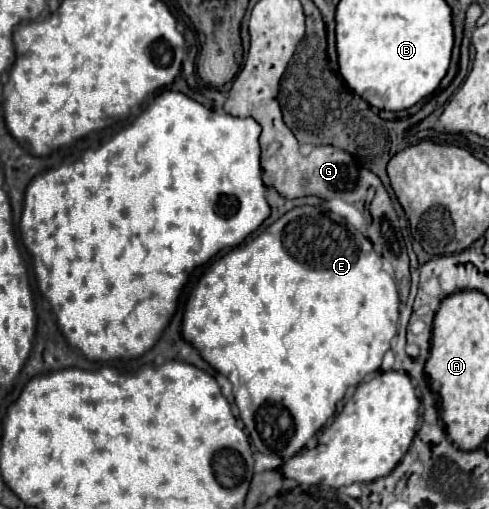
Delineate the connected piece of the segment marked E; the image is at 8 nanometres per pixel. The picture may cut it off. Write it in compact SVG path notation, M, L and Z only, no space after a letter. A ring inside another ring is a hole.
M304 205L304 207L294 207L292 211L288 211L286 215L282 215L276 223L272 223L268 229L264 229L260 235L256 235L254 239L246 241L244 245L228 251L226 255L222 255L220 259L216 259L198 279L198 283L194 285L186 309L184 309L184 319L182 319L182 337L184 341L188 341L194 349L198 349L198 353L202 355L204 361L208 361L218 373L222 373L224 377L230 379L232 383L232 393L234 393L234 403L238 407L240 419L244 423L244 427L250 433L250 441L252 447L256 451L262 453L276 453L282 459L290 459L290 455L296 455L308 441L310 437L314 437L322 425L326 425L328 419L334 417L336 411L336 403L340 399L344 399L346 389L350 385L358 385L360 379L366 373L372 373L374 369L380 367L382 355L390 349L390 339L396 335L396 323L398 323L398 305L400 305L400 297L398 297L398 289L396 289L396 281L390 273L384 271L382 267L382 259L380 255L374 251L372 243L354 233L352 229L348 229L348 225L338 223L330 213L326 213L322 207L312 207L312 205ZM328 299L332 301L332 309L322 309L320 311L320 301Z

